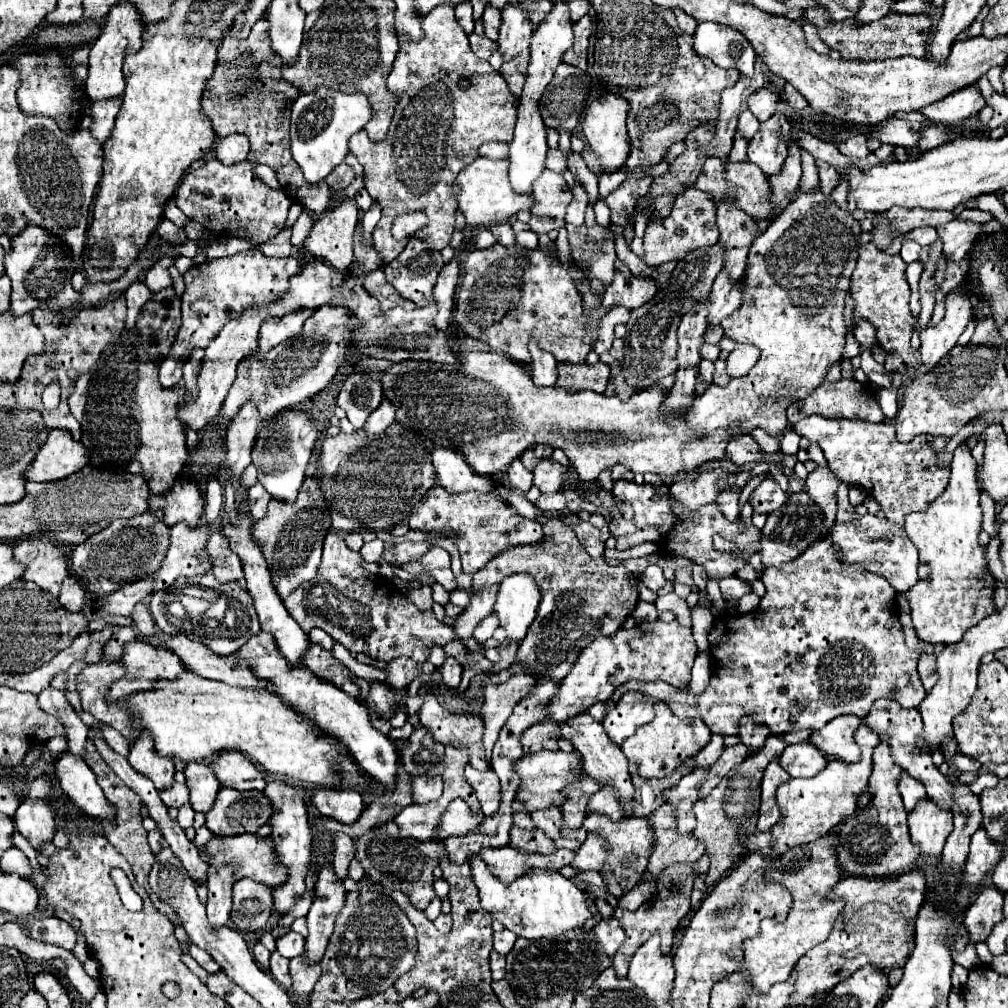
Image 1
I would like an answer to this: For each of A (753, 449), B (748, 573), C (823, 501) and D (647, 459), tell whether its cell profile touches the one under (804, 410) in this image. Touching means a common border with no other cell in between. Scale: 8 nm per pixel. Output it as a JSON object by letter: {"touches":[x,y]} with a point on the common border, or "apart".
{"A":"apart","B":"apart","C":"apart","D":{"touches":[798,400]}}

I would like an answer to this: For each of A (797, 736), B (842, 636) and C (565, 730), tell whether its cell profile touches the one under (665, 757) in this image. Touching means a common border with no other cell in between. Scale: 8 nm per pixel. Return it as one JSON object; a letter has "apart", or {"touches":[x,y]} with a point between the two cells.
{"A":"apart","B":{"touches":[687,717]},"C":{"touches":[626,759]}}

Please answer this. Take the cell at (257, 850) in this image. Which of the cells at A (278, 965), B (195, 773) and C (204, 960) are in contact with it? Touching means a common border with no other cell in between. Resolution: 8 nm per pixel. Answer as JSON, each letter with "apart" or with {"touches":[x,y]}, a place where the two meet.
{"A":"apart","B":"apart","C":"apart"}

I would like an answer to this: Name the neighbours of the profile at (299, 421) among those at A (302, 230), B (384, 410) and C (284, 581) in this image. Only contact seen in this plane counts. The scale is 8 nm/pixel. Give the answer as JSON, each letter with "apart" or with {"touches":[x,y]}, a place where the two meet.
{"A":"apart","B":"apart","C":{"touches":[294,498]}}

